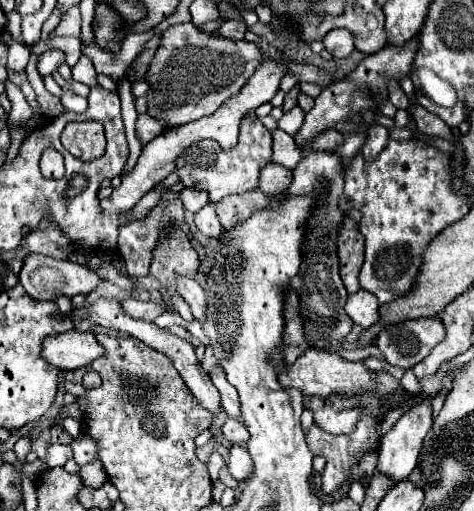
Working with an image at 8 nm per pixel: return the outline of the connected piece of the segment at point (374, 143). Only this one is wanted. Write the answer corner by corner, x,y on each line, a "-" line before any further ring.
381,124
369,126
367,140
365,140
363,148
361,148
363,156
365,158
375,158
387,146
387,140
389,140
389,130
385,126
381,126

